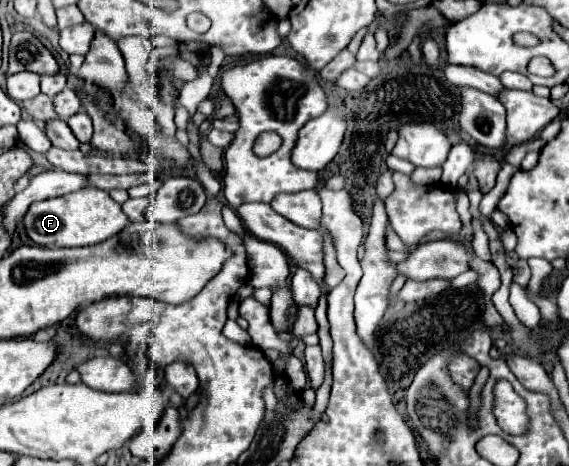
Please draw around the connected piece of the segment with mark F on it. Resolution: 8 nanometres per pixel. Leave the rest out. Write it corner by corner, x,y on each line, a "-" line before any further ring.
81,188
77,192
71,192
59,198
33,202
23,218
23,224
25,224
27,236
39,246
71,248
71,246
93,246
109,240
125,226
129,226
129,218
121,210
121,204
117,204
109,196
109,192
97,190
97,188

